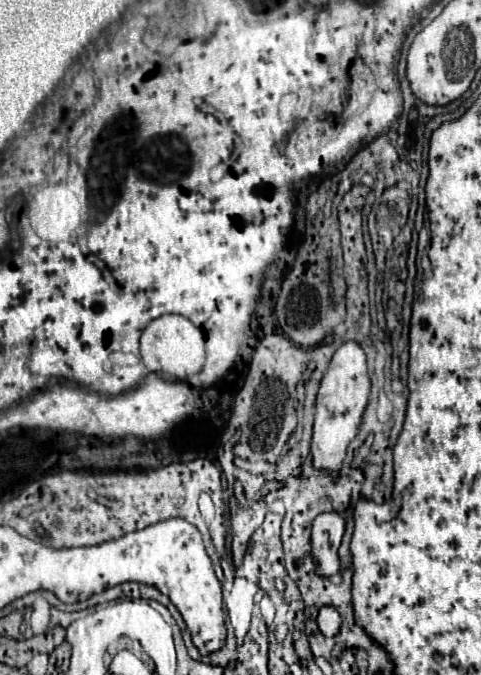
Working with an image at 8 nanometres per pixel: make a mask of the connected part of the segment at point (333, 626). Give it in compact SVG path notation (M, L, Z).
M325 606L325 608L319 610L317 624L319 624L319 630L321 630L325 636L333 636L333 634L337 634L337 630L339 630L339 626L341 626L341 616L339 616L337 610L333 610L331 606Z

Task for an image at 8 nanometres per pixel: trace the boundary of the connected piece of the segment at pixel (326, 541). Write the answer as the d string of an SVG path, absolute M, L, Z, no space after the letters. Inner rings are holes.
M337 512L319 514L311 528L311 556L317 562L317 576L333 576L339 572L339 544L345 532L345 520Z

